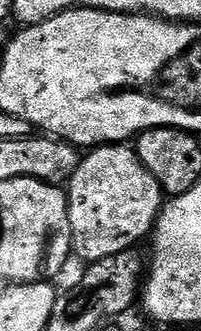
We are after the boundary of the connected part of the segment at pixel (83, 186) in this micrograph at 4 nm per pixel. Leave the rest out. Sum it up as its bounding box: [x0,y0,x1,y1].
[66,143,165,263]

